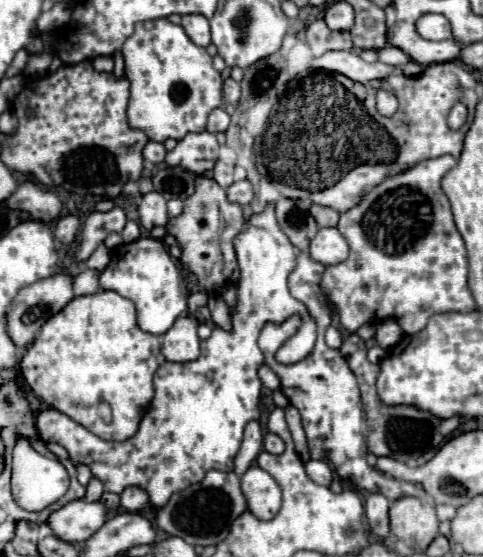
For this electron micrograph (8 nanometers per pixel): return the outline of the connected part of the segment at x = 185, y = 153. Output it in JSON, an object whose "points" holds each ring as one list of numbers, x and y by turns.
{"points":[[212,132,188,134,178,140,176,148,166,154,168,166,180,166,194,174,204,174,214,168,218,160,218,140]]}

